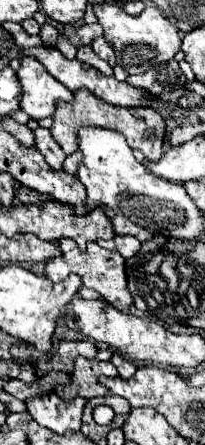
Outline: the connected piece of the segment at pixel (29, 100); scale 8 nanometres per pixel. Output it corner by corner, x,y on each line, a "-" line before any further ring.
22,58
22,66
16,72
20,86
22,86
22,98
20,108
34,120
48,118
54,114
56,100
72,100
74,94
66,90
56,78
50,78
46,74
44,66
40,62
34,62
34,58

